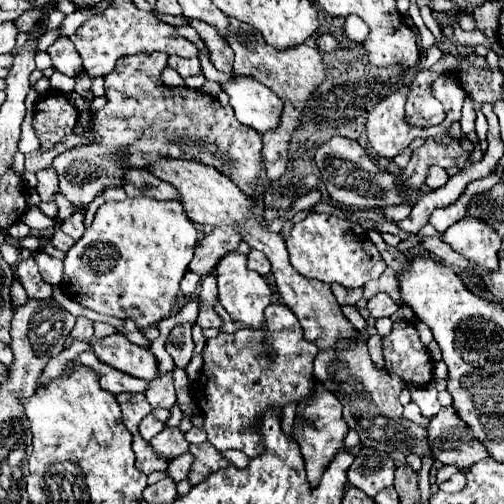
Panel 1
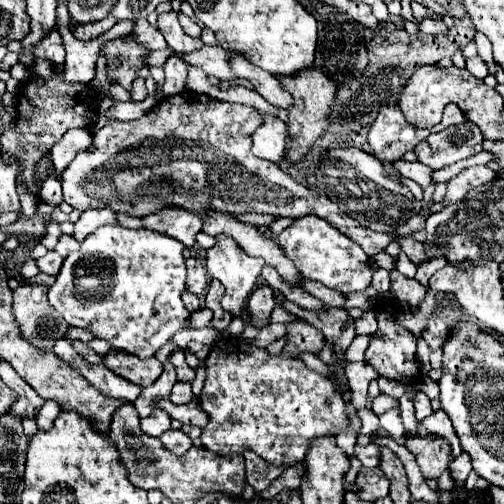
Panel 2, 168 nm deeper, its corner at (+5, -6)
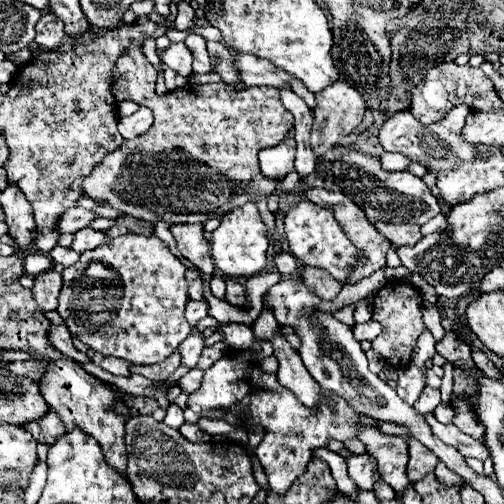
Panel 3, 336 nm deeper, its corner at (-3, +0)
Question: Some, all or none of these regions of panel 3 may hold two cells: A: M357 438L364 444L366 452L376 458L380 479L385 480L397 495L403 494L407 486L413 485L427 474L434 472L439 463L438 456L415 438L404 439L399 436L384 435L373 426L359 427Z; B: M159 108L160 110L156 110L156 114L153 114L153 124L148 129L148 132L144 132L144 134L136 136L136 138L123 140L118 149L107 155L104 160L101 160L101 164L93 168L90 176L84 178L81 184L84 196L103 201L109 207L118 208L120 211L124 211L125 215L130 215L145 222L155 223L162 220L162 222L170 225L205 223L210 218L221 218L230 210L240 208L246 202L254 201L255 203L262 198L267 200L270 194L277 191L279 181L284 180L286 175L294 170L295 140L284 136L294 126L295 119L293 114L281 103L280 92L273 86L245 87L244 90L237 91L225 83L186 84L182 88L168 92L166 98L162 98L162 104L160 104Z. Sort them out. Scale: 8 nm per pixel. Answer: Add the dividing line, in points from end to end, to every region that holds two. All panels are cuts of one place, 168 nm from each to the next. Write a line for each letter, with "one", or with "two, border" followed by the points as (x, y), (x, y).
A: two, border (407, 439), (408, 459), (405, 473), (411, 484)
B: two, border (285, 138), (277, 144), (265, 147), (257, 155), (259, 171), (270, 179), (278, 181)

